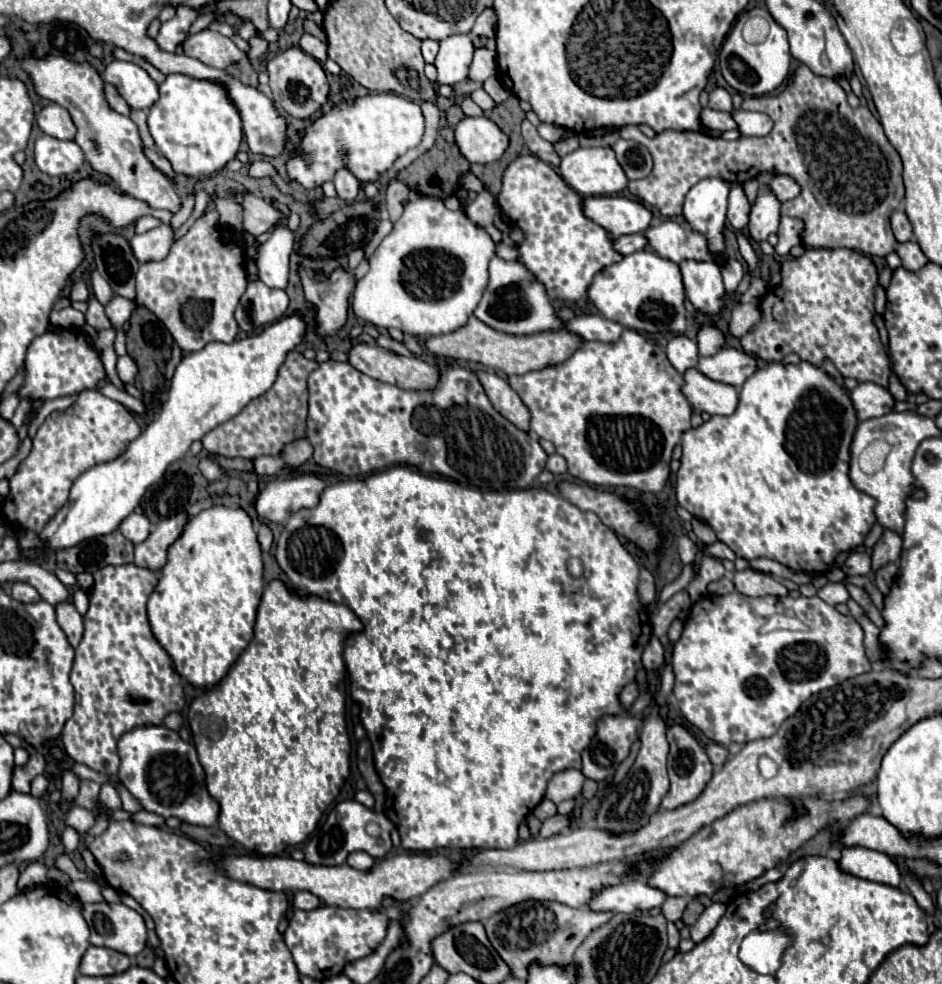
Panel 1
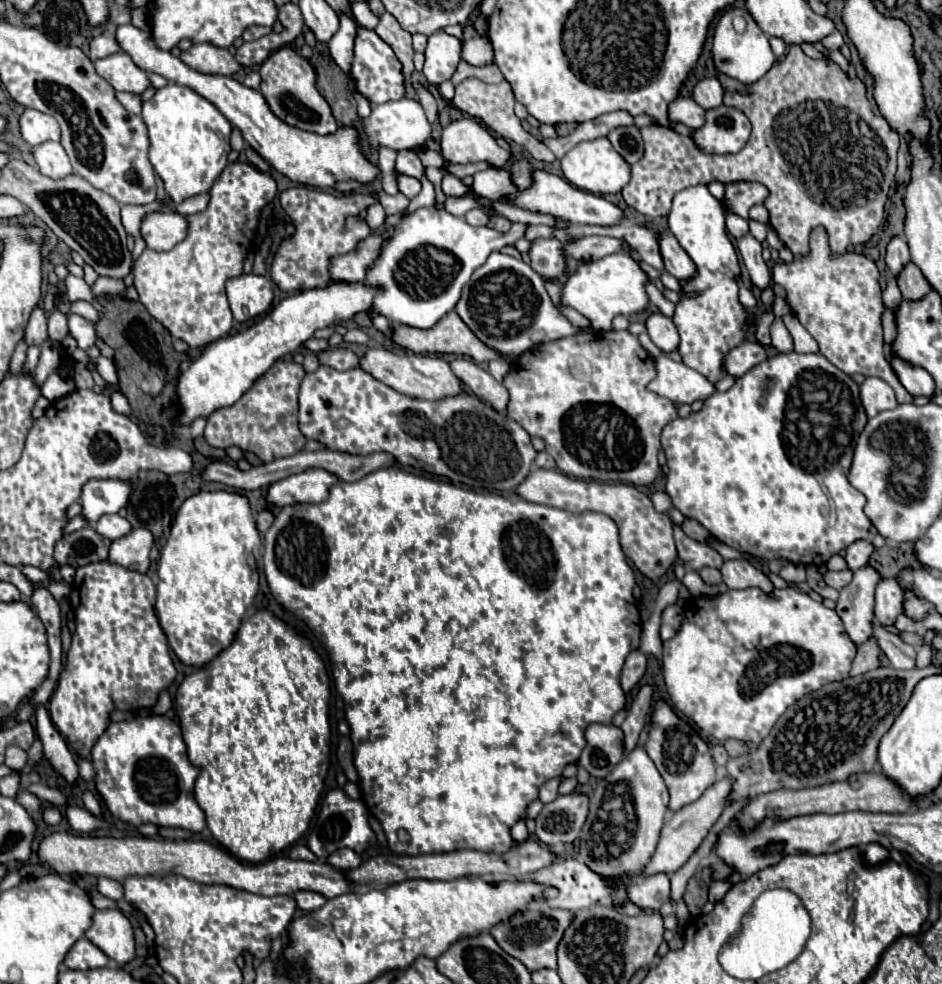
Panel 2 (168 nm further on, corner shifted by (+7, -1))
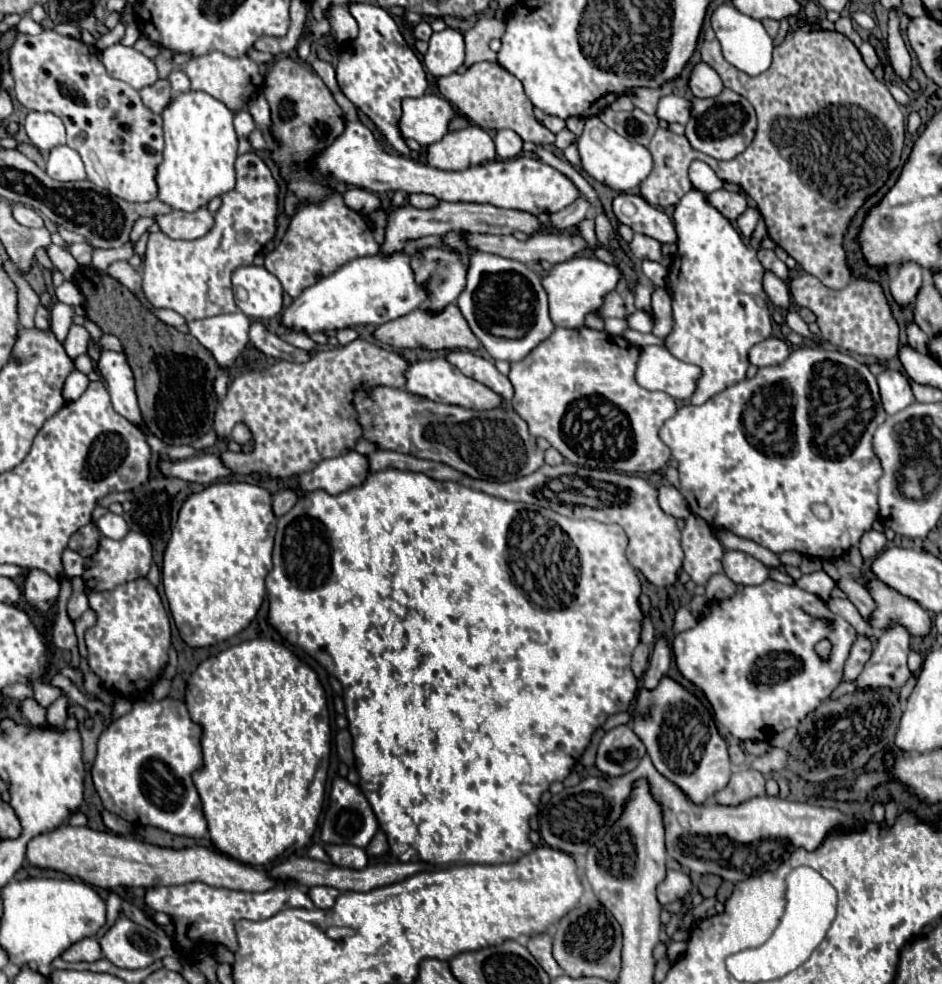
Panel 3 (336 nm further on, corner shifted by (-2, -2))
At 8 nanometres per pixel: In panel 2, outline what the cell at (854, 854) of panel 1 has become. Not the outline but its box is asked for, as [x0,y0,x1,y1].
[864,844,888,866]

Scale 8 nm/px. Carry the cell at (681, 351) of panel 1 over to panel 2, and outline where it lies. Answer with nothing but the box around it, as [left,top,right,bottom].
[646,314,678,352]

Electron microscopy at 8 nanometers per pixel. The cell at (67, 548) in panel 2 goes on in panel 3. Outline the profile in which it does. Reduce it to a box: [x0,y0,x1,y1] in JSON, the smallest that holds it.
[69,523,99,557]

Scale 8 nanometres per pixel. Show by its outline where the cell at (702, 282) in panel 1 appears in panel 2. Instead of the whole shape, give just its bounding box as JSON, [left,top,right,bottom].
[660,232,696,282]

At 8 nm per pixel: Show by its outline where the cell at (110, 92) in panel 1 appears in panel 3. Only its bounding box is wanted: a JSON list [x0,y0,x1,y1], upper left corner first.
[141,79,171,113]

